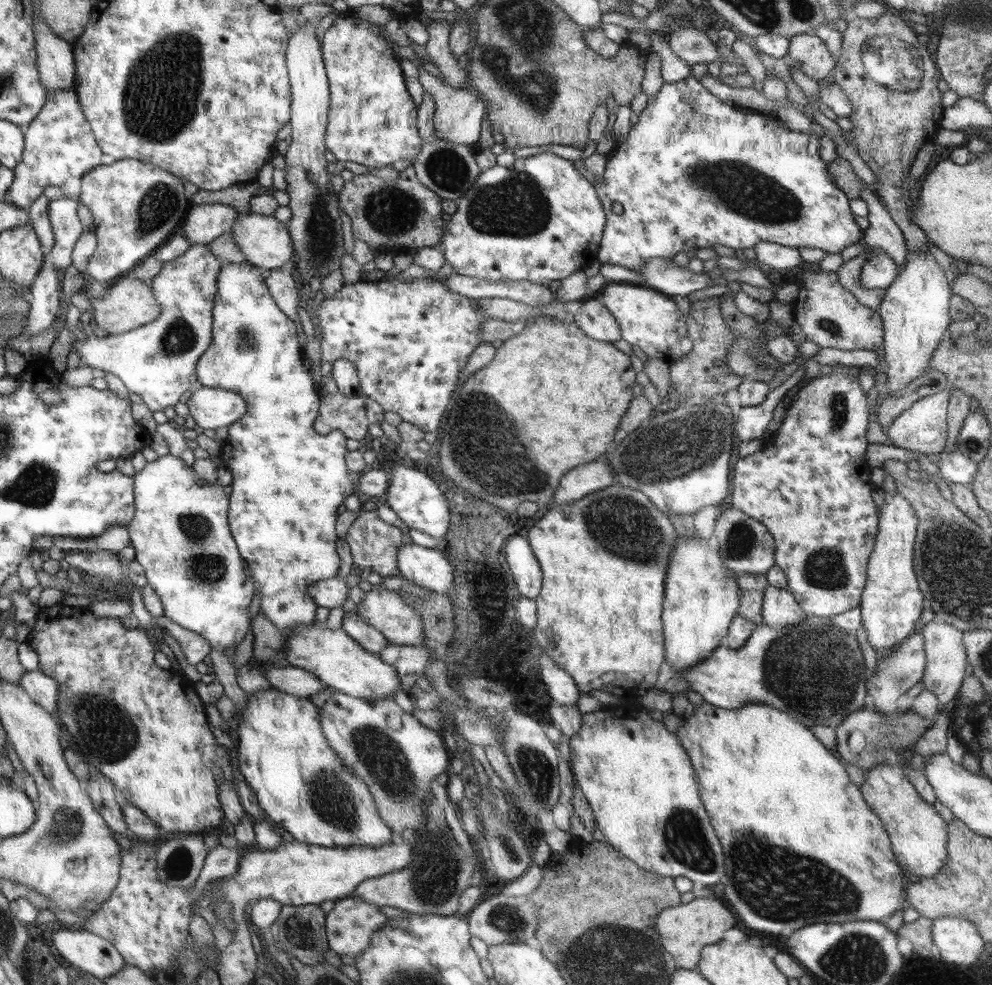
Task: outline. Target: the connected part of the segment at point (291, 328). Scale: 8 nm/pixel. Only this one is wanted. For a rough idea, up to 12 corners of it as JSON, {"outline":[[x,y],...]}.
{"outline":[[252,263],[218,276],[197,386],[248,412],[219,458],[260,614],[314,624],[346,437]]}

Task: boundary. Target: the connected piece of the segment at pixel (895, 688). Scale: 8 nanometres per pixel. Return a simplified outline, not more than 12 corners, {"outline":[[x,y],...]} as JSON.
{"outline":[[918,630],[878,658],[865,706],[886,718],[921,682],[926,666]]}

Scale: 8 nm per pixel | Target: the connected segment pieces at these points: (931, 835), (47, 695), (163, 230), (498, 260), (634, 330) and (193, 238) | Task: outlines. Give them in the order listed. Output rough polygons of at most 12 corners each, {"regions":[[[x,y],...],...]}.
{"regions":[[[878,764],[859,789],[902,870],[938,875],[948,822],[903,767]],[[42,671],[20,680],[31,698],[47,711],[57,710],[58,683]],[[125,158],[81,178],[108,286],[165,245],[192,206],[182,180]],[[552,152],[483,171],[441,238],[462,276],[549,287],[597,260],[592,182]],[[608,282],[622,340],[672,364],[693,347],[674,299]],[[227,204],[194,205],[183,235],[208,245],[229,232],[240,212]]]}

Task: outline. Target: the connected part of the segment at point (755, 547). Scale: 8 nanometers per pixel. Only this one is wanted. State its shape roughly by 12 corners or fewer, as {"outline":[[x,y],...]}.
{"outline":[[734,505],[719,510],[714,534],[724,564],[765,574],[775,540]]}

